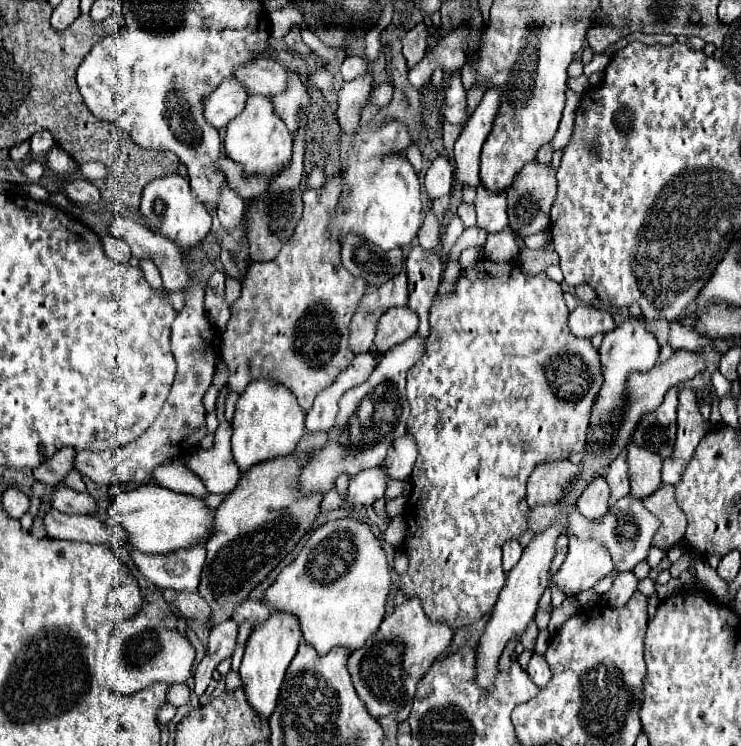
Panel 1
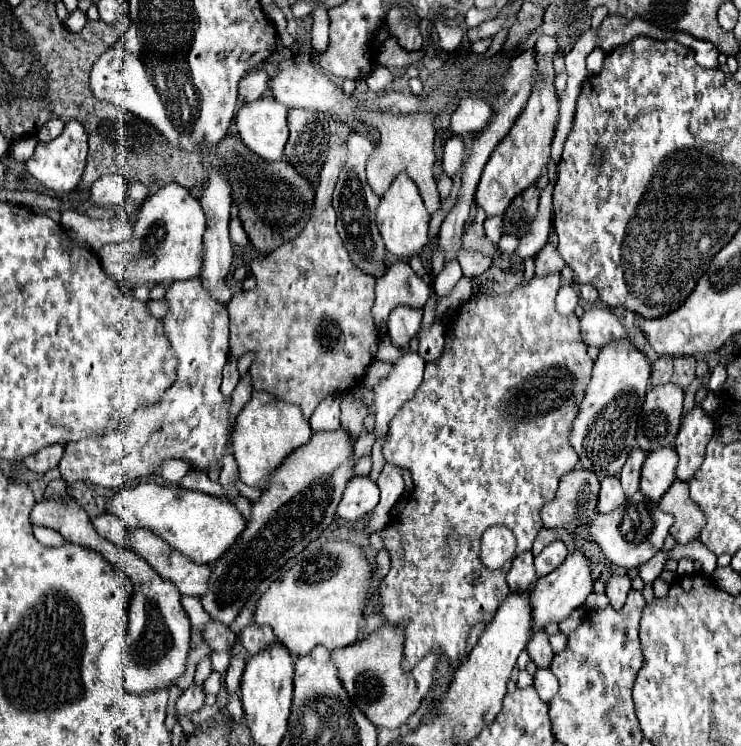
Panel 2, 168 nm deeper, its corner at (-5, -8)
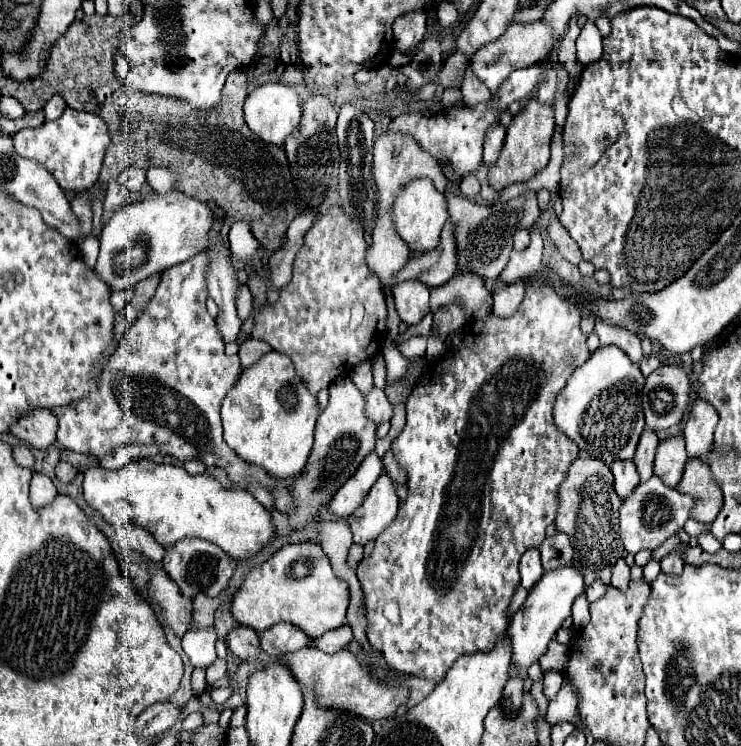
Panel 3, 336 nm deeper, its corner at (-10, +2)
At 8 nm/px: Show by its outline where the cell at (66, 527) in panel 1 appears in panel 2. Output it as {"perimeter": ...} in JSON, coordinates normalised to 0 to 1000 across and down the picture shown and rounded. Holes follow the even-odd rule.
{"perimeter":[[[197,708],[173,710],[175,737],[194,748],[219,775],[238,783],[246,799],[278,796],[283,761],[278,756],[262,756],[243,740],[235,740],[221,724],[208,718]]]}

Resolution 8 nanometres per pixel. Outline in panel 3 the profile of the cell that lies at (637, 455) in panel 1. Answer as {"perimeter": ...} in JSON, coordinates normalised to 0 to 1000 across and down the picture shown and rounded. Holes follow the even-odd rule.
{"perimeter":[[[919,582],[903,584],[892,590],[884,611],[884,635],[900,649],[900,651],[914,651],[922,630],[924,630],[927,609],[924,609],[924,590]]]}

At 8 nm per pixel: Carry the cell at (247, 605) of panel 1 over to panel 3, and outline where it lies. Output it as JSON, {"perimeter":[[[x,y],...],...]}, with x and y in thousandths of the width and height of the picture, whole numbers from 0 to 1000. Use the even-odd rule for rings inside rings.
{"perimeter":[[[371,836],[358,847],[350,847],[352,855],[352,871],[368,882],[377,882],[387,874],[409,871],[417,866],[420,855],[412,847],[404,847],[395,836]]]}

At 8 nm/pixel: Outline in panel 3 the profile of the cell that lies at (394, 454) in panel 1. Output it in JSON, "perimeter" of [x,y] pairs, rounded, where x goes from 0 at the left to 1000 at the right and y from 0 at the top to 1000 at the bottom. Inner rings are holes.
{"perimeter":[[[517,633],[487,681],[482,681],[468,697],[476,713],[476,727],[493,732],[495,727],[506,724],[533,697],[536,681],[538,670],[533,662],[533,646]]]}

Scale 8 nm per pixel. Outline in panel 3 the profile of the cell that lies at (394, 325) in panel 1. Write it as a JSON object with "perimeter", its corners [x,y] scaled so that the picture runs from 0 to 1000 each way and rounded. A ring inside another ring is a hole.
{"perimeter":[[[552,375],[530,386],[533,410],[544,432],[565,434],[579,418],[579,386],[565,375]]]}

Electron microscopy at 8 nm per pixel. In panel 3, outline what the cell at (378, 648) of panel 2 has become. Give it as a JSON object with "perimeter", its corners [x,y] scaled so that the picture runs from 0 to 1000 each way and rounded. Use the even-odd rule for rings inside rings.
{"perimeter":[[[412,869],[387,879],[379,879],[379,887],[390,893],[395,909],[404,914],[409,925],[422,925],[425,941],[441,952],[463,952],[493,965],[511,965],[530,960],[533,952],[549,938],[549,922],[528,922],[522,917],[509,914],[493,890],[484,890],[482,879],[463,869],[452,877],[439,877],[428,869]]]}

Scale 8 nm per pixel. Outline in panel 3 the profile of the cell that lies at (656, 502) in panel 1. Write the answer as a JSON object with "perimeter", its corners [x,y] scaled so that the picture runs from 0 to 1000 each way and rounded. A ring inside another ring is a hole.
{"perimeter":[[[930,614],[922,641],[914,651],[916,660],[938,665],[933,694],[943,700],[962,700],[976,678],[976,660],[960,638],[960,627],[949,614]]]}

